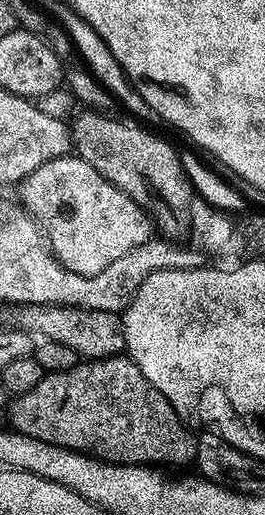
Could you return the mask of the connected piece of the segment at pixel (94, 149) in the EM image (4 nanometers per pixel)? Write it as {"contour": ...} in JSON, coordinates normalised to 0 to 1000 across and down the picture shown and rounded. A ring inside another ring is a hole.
{"contour":[[[340,214],[302,219],[268,245],[279,293],[555,410],[600,443],[668,450],[717,439],[736,371],[691,326],[679,293],[585,260],[426,231]]]}

